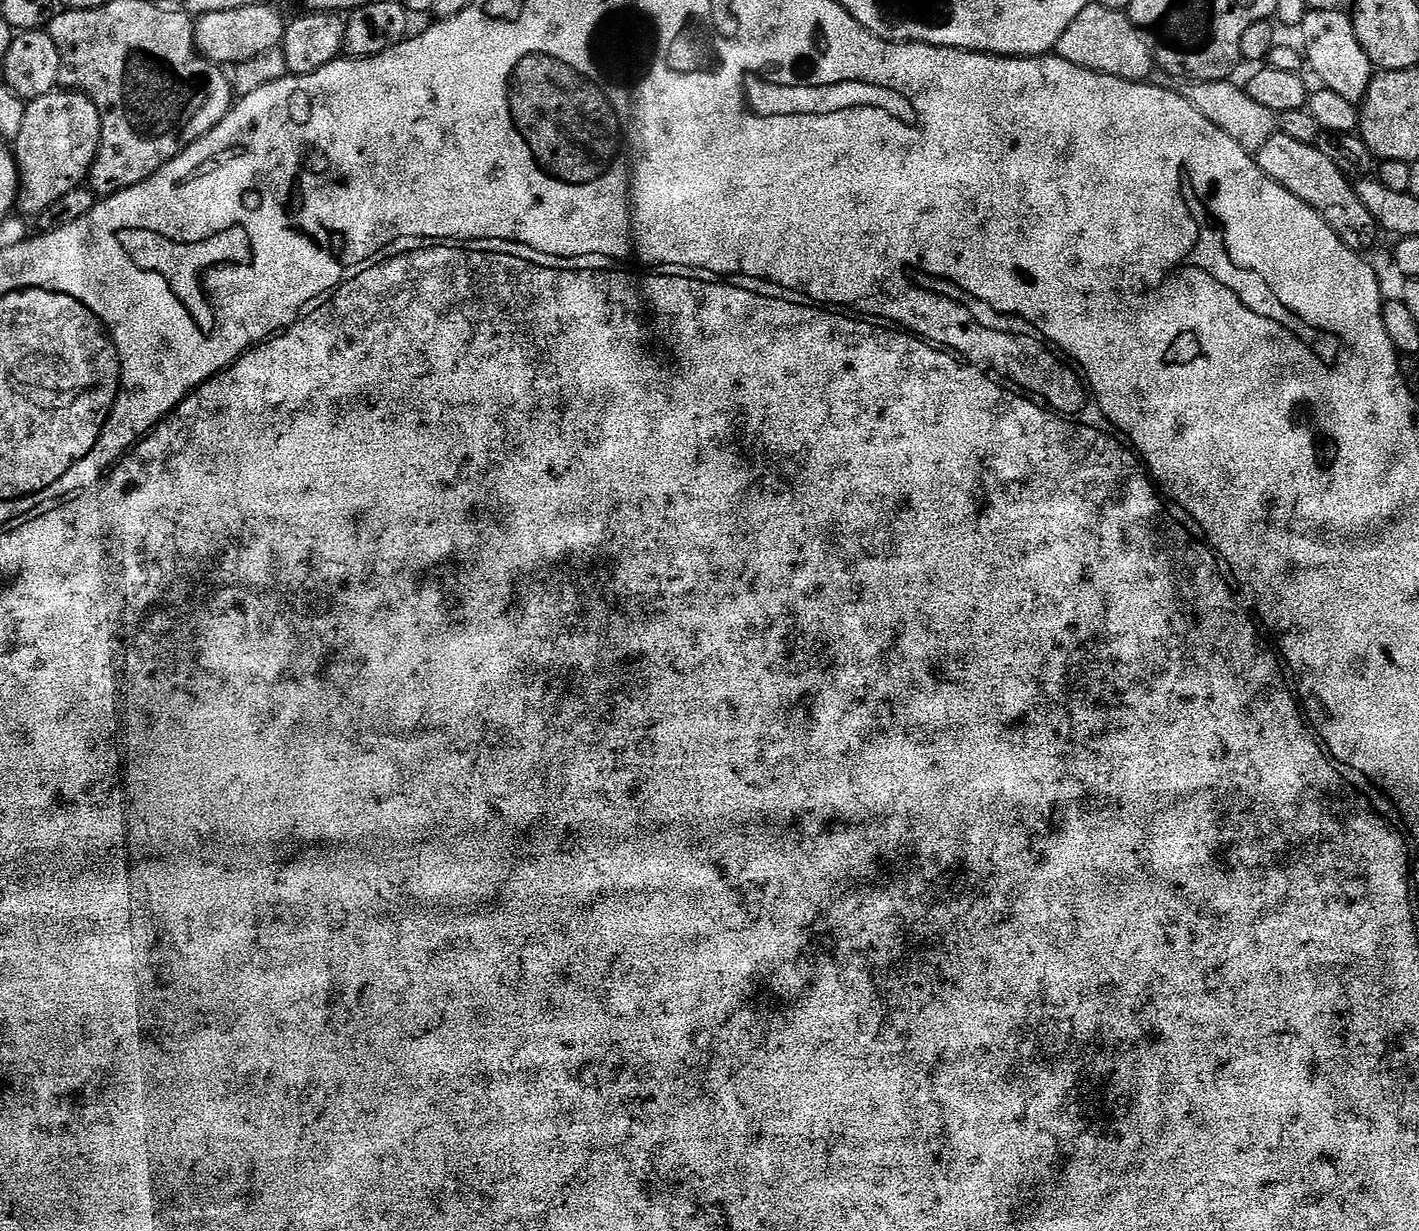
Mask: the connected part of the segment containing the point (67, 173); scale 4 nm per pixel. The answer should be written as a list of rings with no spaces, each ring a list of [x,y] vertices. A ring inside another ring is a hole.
[[[57,90],[27,101],[26,118],[14,141],[18,191],[15,207],[24,218],[35,218],[62,194],[81,187],[88,179],[96,151],[100,149],[100,115],[94,102],[83,92]]]

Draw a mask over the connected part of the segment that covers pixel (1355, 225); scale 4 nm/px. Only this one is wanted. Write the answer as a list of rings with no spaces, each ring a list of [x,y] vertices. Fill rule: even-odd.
[[[1274,134],[1270,142],[1262,146],[1262,150],[1255,152],[1254,159],[1256,165],[1271,180],[1278,182],[1278,186],[1290,190],[1294,198],[1306,202],[1306,206],[1313,208],[1331,226],[1334,234],[1338,234],[1338,238],[1346,247],[1363,253],[1364,248],[1375,242],[1378,225],[1370,210],[1362,206],[1353,181],[1344,176],[1342,170],[1338,170],[1338,166],[1334,166],[1334,162],[1326,158],[1326,154],[1318,151],[1315,144],[1294,142],[1294,138]]]

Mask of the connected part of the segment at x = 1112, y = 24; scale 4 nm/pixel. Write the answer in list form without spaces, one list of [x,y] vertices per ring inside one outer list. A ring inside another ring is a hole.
[[[1098,2],[1088,3],[1086,10],[1070,22],[1066,34],[1058,38],[1054,52],[1066,62],[1074,62],[1074,66],[1122,78],[1132,84],[1147,81],[1154,71],[1154,48],[1149,37],[1130,22],[1127,11],[1107,8]]]

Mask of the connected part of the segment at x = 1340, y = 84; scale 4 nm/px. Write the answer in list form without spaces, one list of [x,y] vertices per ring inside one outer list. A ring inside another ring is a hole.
[[[1308,10],[1303,14],[1300,36],[1304,39],[1302,51],[1310,72],[1312,68],[1323,87],[1334,90],[1334,94],[1342,94],[1342,98],[1351,104],[1359,105],[1372,85],[1374,66],[1354,34],[1351,15],[1347,11],[1334,10]]]

